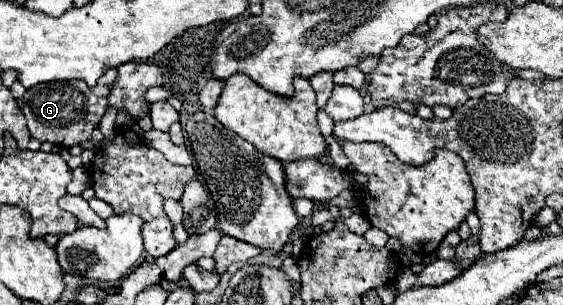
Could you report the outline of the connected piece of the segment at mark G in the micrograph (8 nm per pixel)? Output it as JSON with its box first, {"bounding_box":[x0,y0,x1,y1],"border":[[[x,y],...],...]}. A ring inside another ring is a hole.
{"bounding_box":[23,68,117,148],"border":[[[109,68],[99,82],[91,88],[83,80],[63,80],[63,82],[45,82],[29,88],[23,96],[23,114],[33,138],[39,142],[51,142],[55,146],[71,148],[91,138],[93,128],[99,126],[101,116],[107,110],[107,94],[115,86],[117,68]]]}

